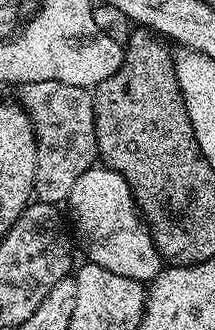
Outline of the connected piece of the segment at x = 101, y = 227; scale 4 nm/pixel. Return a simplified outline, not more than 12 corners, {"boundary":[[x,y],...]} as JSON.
{"boundary":[[103,165],[66,203],[86,261],[149,283],[164,268],[127,180]]}

